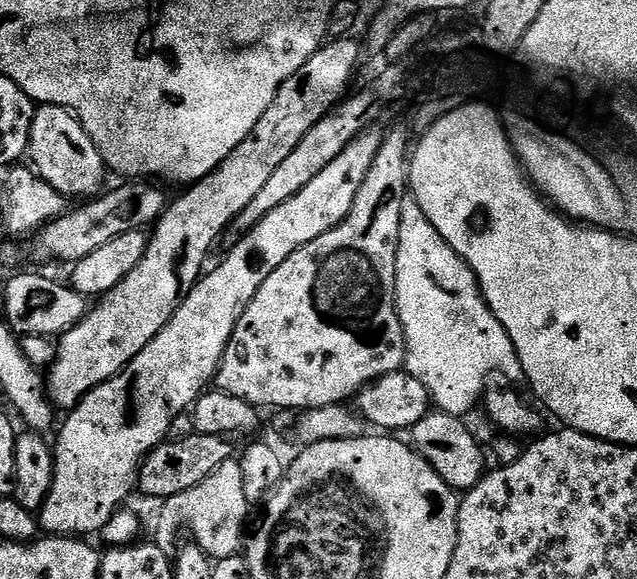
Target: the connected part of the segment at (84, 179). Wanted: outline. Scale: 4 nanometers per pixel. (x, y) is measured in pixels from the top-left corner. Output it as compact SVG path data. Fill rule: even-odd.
M44 104L35 109L27 155L38 176L69 199L94 198L105 187L106 161L80 121L64 107Z

